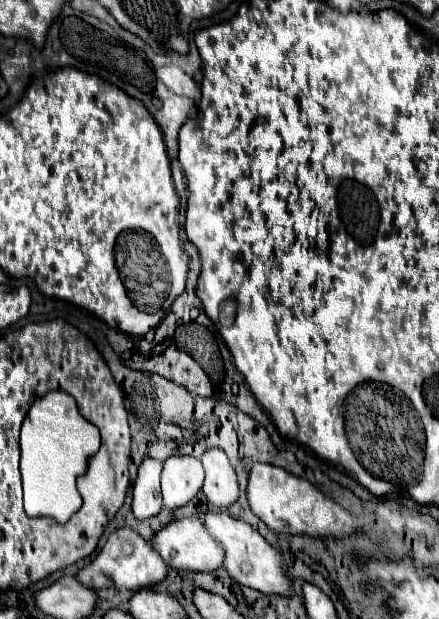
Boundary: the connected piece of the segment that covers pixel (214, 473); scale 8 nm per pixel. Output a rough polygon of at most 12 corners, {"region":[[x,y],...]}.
{"region":[[221,448],[201,456],[203,494],[219,508],[239,498],[235,470]]}

